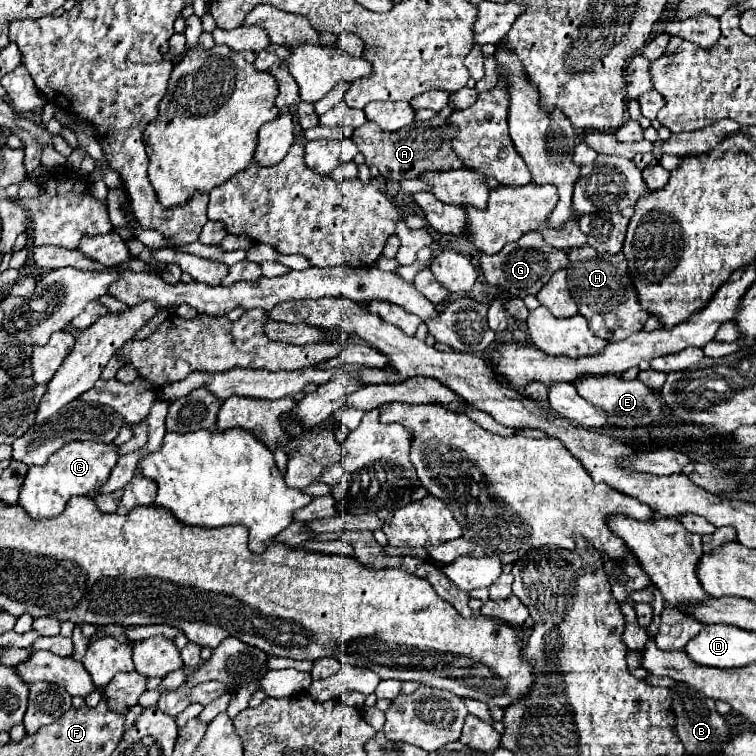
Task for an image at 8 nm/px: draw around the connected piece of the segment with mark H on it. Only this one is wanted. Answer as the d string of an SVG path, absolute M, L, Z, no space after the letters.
M589 245L571 249L567 283L573 301L579 305L579 313L589 321L589 329L597 337L603 337L607 341L623 341L643 329L649 315L639 307L635 287L627 271L627 261L621 253L597 253Z

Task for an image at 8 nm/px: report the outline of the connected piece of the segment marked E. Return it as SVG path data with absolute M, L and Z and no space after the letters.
M587 375L587 377L579 377L579 381L575 381L575 389L585 401L599 405L599 409L603 409L607 413L607 419L617 429L627 429L627 427L635 427L635 425L655 425L661 417L661 401L639 379L625 381L615 375L603 375L603 377Z

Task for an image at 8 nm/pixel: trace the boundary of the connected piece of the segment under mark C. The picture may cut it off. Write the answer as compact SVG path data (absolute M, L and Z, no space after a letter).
M73 441L53 453L45 465L31 465L19 491L19 507L23 507L31 519L55 517L65 509L65 503L73 495L89 495L95 487L107 481L119 455L115 443L97 441Z

